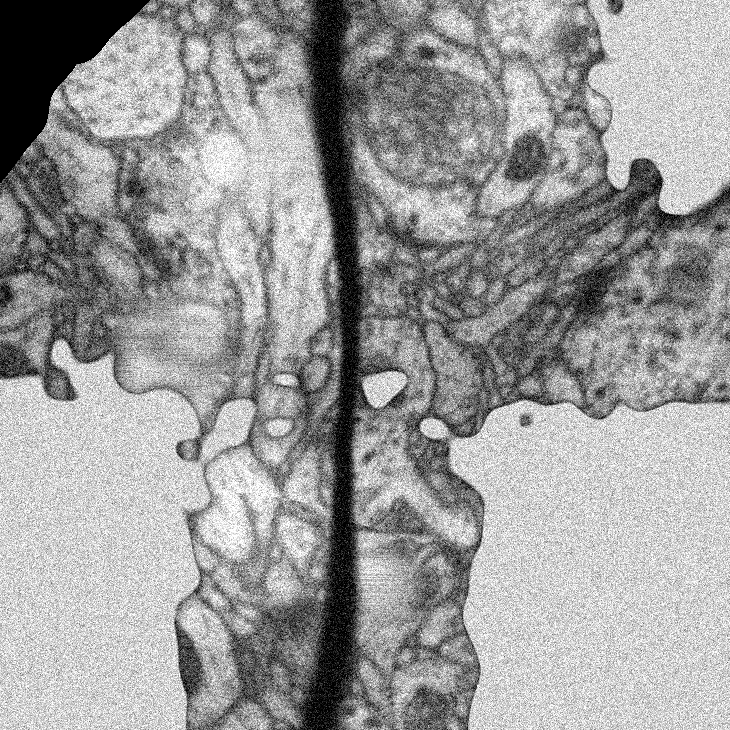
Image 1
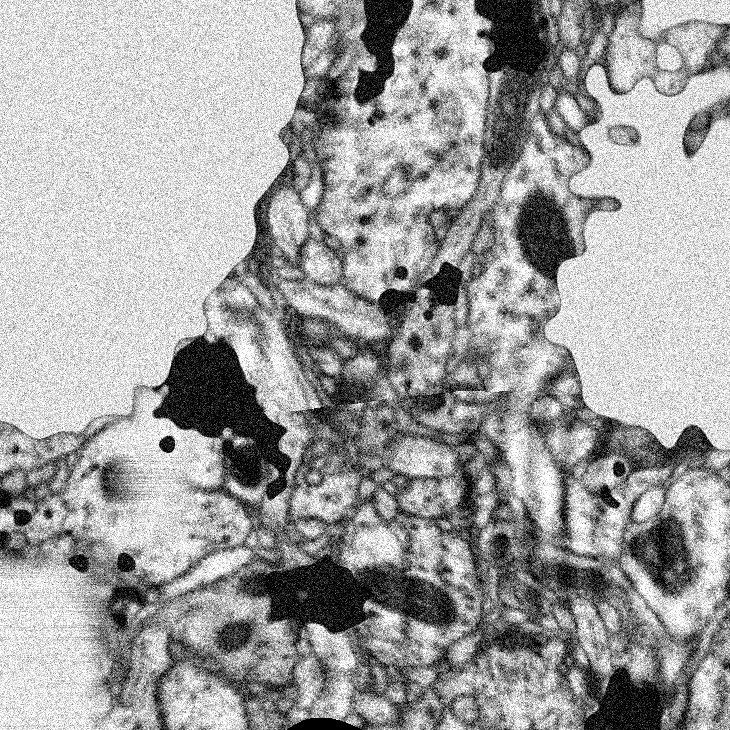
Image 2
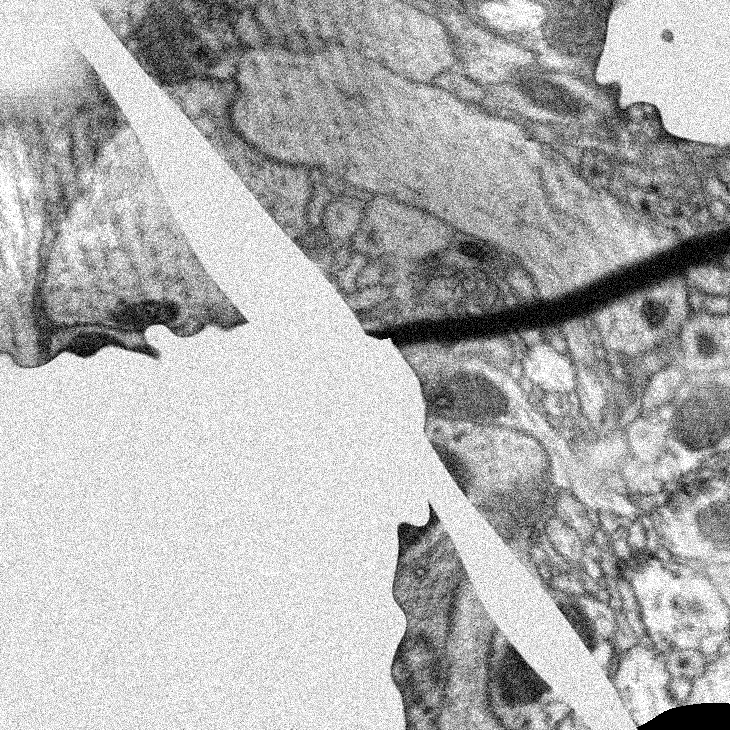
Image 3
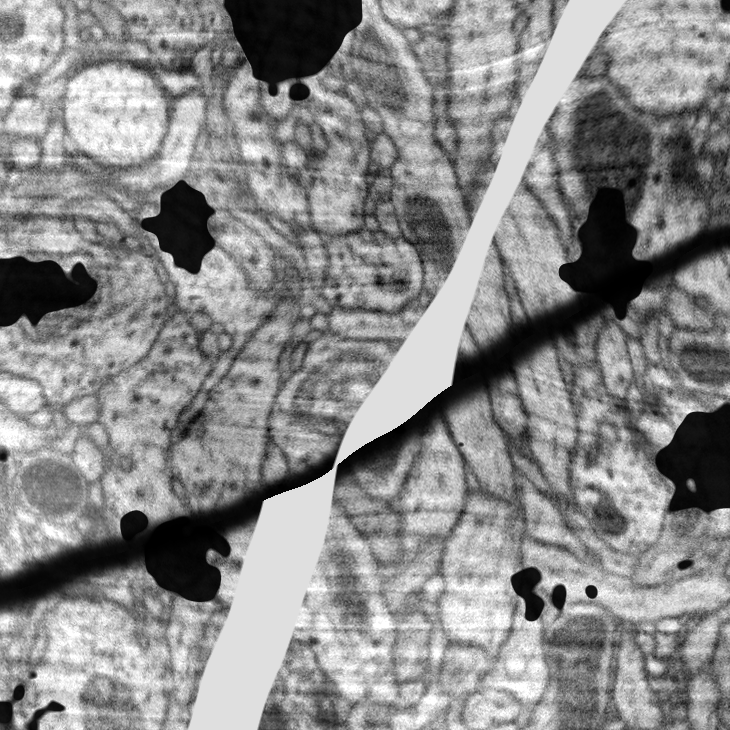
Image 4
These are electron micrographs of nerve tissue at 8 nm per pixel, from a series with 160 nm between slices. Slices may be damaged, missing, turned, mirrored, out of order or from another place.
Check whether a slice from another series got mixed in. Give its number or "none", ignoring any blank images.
3

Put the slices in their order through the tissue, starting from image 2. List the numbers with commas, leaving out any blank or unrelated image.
2, 1, 4

